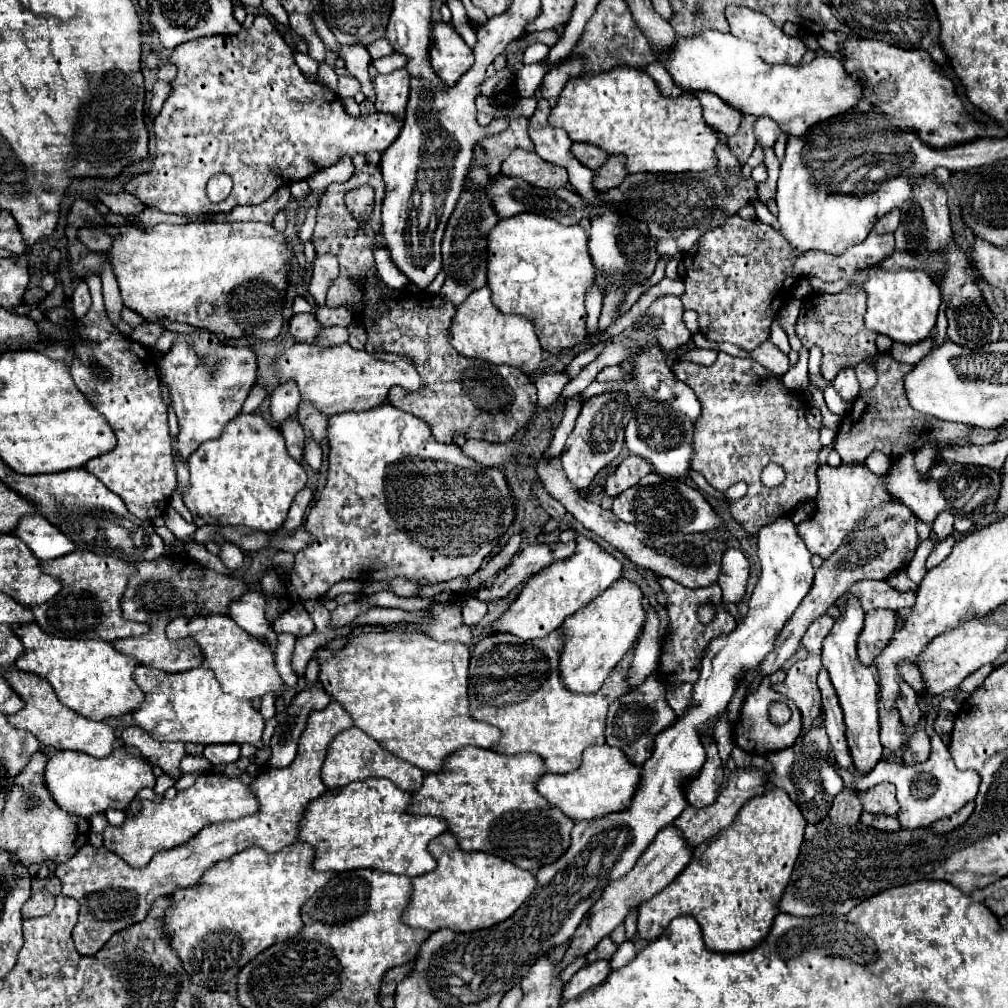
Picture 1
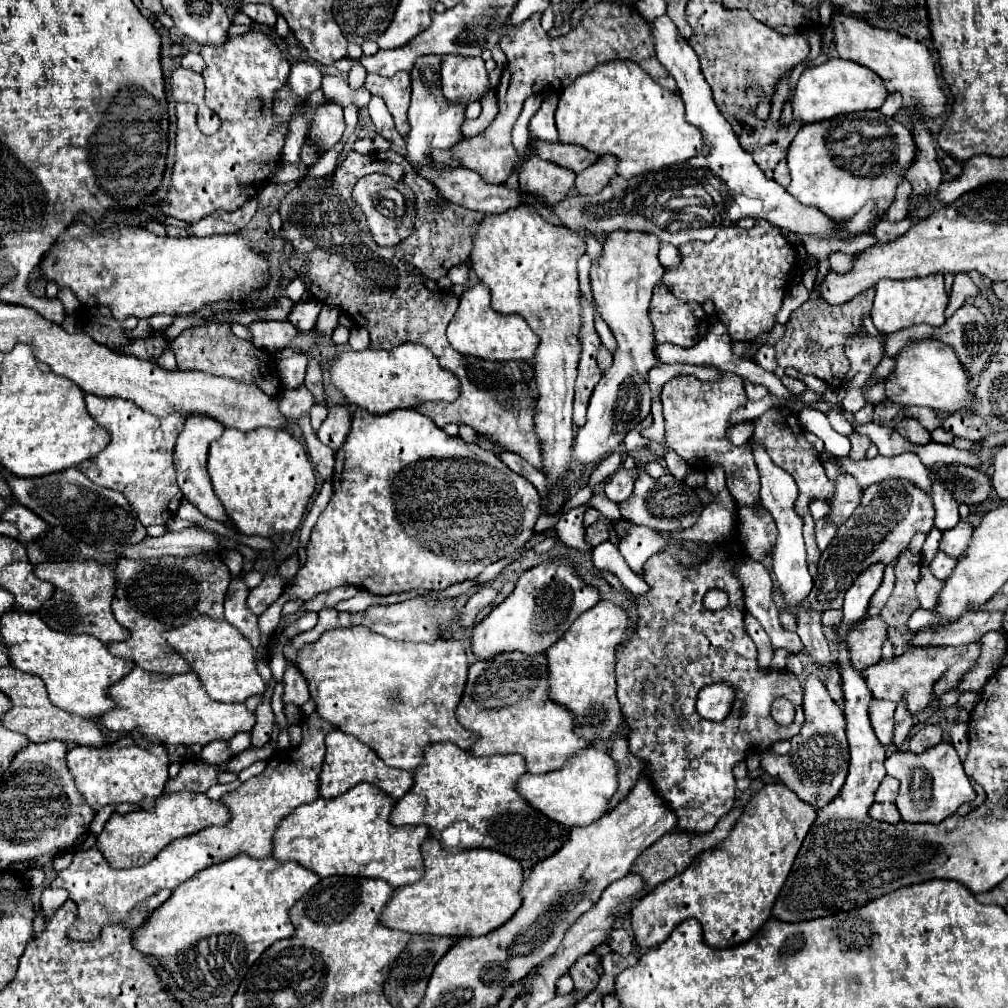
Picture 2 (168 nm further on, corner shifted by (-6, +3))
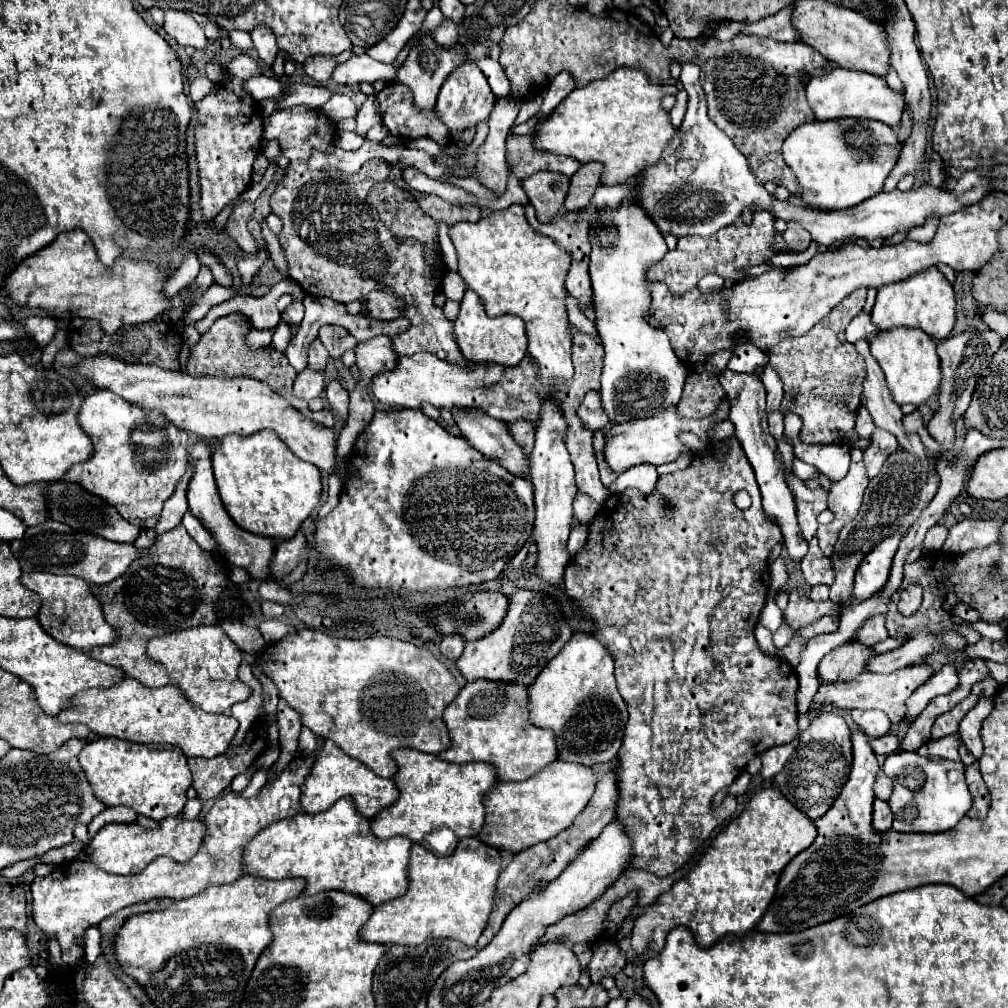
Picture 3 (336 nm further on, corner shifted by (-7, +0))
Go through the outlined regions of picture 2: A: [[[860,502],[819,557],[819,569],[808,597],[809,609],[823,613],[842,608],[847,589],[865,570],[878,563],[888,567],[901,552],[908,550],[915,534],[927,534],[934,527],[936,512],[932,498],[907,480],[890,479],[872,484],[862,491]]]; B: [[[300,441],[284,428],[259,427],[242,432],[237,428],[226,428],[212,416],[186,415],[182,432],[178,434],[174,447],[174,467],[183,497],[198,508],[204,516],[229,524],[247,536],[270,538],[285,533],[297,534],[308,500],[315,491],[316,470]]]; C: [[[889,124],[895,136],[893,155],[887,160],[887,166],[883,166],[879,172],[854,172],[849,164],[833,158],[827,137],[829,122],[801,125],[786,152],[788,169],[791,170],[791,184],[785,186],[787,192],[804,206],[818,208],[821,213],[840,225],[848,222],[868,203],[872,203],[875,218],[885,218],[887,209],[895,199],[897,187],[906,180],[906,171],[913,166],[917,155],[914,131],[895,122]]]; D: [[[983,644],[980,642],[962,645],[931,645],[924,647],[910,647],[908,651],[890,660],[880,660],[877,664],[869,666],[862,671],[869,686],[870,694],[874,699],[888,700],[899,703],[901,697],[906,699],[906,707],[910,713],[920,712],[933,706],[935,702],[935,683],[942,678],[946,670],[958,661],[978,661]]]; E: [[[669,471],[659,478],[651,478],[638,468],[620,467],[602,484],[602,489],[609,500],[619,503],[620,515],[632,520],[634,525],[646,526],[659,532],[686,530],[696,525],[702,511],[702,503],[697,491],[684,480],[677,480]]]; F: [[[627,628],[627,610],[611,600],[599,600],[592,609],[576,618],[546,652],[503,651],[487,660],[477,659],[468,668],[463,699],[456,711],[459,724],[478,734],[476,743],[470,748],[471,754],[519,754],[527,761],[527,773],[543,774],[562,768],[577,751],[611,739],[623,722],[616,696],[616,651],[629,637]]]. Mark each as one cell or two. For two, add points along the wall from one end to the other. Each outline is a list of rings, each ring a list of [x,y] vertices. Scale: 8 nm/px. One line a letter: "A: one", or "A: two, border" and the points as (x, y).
A: one
B: two, border (225, 427), (222, 434), (208, 446), (206, 472), (228, 523)
C: one
D: one
E: two, border (637, 473), (632, 491), (619, 503)
F: two, border (545, 652), (548, 695), (572, 713), (575, 732), (591, 745)

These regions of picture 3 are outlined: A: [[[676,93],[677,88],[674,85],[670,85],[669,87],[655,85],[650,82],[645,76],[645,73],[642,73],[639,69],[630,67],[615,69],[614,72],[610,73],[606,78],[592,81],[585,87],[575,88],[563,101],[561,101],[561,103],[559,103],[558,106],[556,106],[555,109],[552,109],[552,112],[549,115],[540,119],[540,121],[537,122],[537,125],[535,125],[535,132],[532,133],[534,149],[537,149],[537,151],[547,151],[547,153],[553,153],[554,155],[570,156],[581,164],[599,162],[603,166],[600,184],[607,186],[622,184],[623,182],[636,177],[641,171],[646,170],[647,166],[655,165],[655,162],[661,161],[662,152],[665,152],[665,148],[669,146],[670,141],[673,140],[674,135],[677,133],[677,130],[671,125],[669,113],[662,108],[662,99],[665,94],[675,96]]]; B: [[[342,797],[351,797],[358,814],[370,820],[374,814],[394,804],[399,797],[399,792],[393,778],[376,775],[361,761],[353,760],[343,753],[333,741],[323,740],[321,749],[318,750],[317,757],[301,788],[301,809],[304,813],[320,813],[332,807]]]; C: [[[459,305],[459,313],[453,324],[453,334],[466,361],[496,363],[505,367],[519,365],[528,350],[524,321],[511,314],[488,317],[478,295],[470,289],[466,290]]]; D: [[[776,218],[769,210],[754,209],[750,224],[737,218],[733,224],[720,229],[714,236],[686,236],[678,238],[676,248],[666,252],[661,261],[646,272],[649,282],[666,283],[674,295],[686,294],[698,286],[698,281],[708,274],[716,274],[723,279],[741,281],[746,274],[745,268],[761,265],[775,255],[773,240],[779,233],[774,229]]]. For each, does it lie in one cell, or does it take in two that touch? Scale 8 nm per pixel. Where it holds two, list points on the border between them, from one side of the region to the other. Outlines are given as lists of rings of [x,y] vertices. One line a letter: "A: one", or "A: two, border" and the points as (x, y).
A: one
B: one
C: one
D: one

